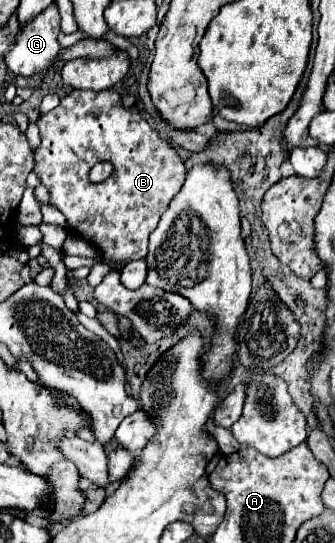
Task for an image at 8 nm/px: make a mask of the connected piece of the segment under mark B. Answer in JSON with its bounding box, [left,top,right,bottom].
[34,89,186,265]

